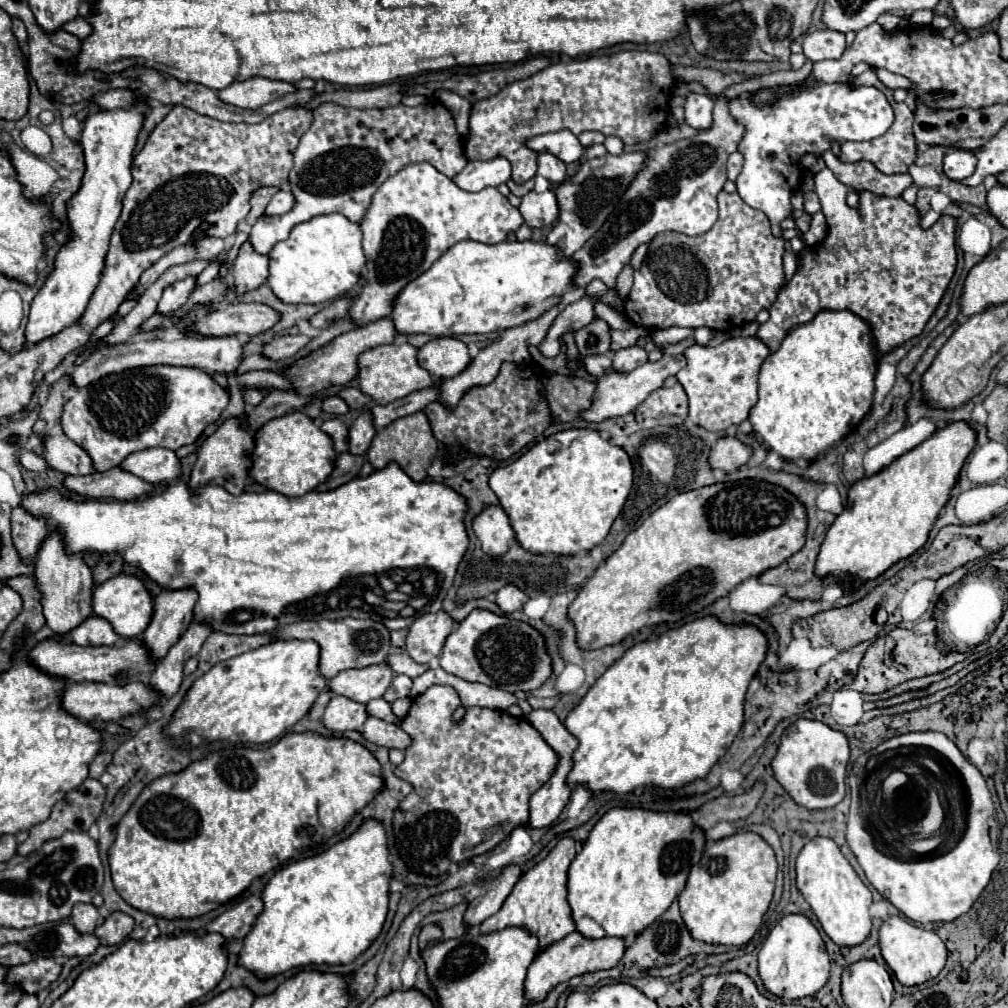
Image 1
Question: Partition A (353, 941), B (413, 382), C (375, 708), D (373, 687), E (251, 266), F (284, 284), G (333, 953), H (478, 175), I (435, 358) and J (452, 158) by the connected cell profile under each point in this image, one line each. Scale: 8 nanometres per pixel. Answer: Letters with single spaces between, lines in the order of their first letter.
A G
B
C
D
E
F
H
I
J

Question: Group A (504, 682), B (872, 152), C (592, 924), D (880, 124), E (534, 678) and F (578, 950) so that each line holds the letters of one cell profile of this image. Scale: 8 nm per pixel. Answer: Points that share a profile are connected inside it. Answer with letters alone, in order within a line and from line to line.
A E
B
C
D
F

